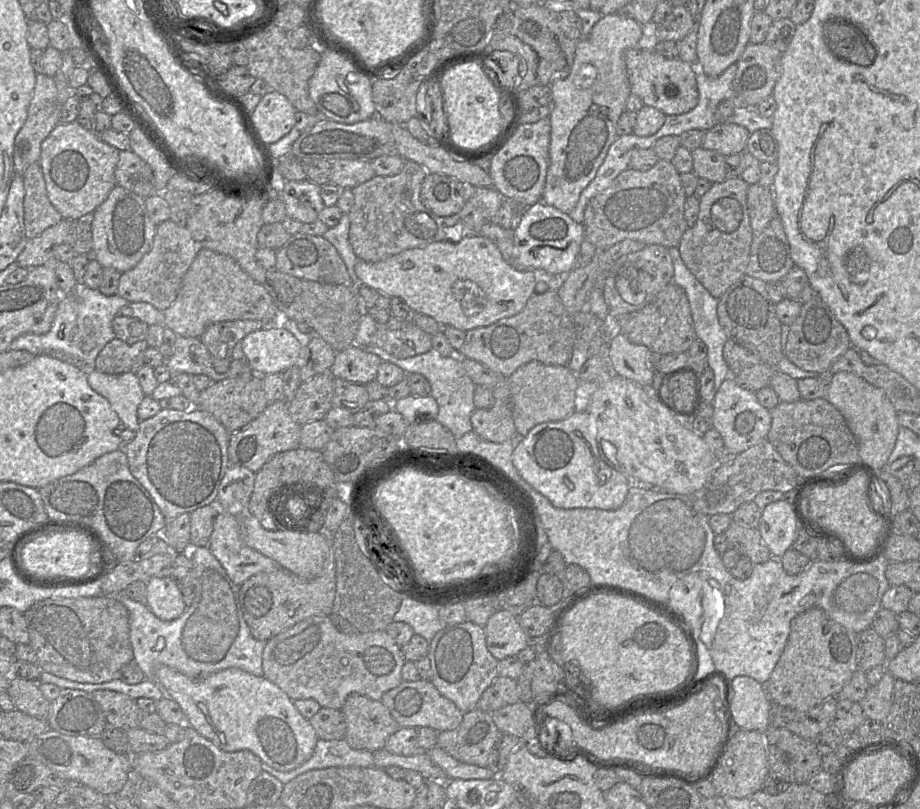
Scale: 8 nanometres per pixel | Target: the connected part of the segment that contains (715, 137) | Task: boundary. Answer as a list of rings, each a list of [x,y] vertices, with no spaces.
[[[721,122],[706,131],[702,148],[714,150],[723,156],[741,154],[746,151],[750,132],[743,126]]]

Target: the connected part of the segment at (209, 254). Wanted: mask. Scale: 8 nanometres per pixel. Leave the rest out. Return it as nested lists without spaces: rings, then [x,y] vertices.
[[[202,248],[199,253],[197,254],[196,258],[192,262],[191,266],[189,267],[188,271],[186,272],[178,295],[175,301],[171,304],[171,306],[163,311],[164,314],[164,327],[171,329],[177,336],[183,337],[198,337],[203,334],[203,332],[212,324],[225,322],[225,321],[232,321],[232,320],[260,320],[266,323],[276,323],[280,322],[280,315],[278,313],[278,308],[276,307],[272,297],[267,292],[267,290],[255,280],[253,280],[240,266],[239,264],[231,257],[214,252],[207,248]]]

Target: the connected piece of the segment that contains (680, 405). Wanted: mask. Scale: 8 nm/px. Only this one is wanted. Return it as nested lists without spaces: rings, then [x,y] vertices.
[[[688,372],[666,374],[658,392],[663,402],[680,410],[692,411],[699,402],[697,378]]]

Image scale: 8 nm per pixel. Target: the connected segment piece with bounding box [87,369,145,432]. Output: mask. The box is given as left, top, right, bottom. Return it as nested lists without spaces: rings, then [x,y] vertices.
[[[98,370],[87,371],[88,384],[108,400],[121,423],[133,431],[138,430],[138,407],[145,394],[135,373],[106,374]]]

